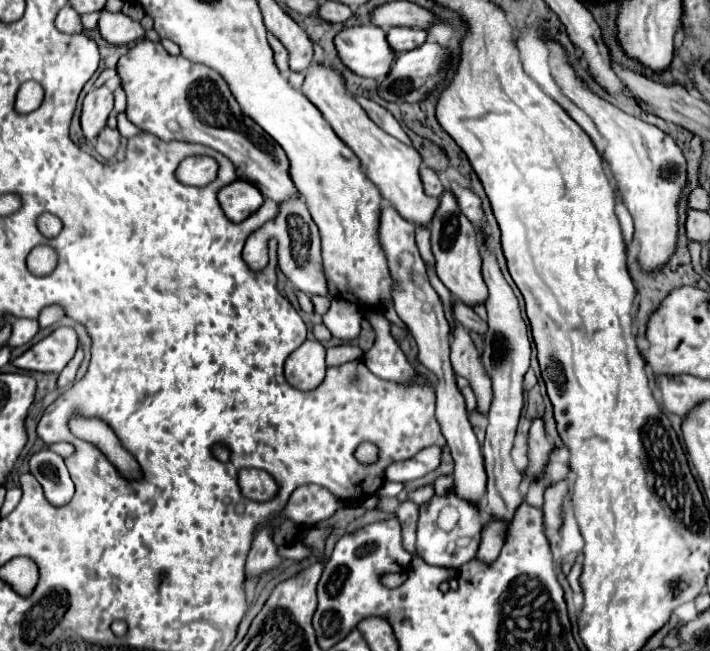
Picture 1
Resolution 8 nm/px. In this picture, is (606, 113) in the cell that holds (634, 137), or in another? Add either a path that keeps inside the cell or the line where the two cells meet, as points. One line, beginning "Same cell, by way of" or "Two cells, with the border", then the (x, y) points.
Same cell, by way of (621, 122)

